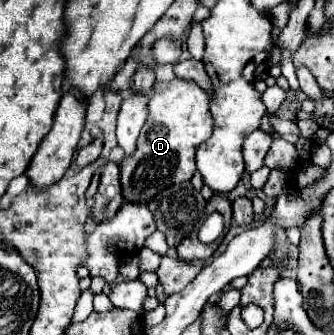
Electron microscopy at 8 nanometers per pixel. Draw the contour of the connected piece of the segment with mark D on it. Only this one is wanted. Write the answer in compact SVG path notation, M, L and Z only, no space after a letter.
M173 78L169 82L157 82L153 86L149 104L147 104L147 122L137 140L137 150L135 150L135 154L131 154L131 158L125 158L121 162L123 198L127 198L129 202L147 202L149 198L159 194L159 190L163 190L175 182L191 180L191 176L195 172L195 152L213 134L213 118L209 112L209 104L211 104L209 94L193 80Z

